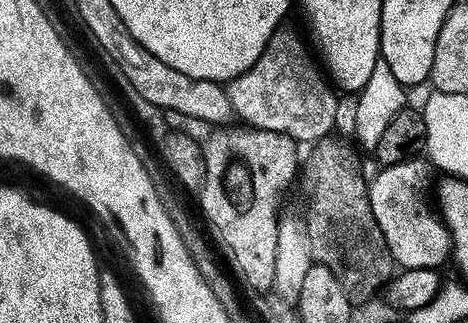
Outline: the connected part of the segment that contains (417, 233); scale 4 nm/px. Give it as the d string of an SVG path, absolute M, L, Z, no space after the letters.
M415 156L395 165L382 167L380 173L368 183L370 207L374 219L385 236L390 254L396 265L402 269L430 270L438 269L452 253L451 234L440 215L429 204L431 194L430 165Z

